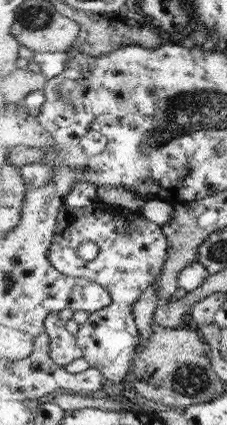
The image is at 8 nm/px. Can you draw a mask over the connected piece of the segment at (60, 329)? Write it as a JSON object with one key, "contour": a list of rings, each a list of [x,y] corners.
{"contour":[[[58,313],[49,314],[45,326],[51,336],[51,356],[58,365],[67,366],[79,358],[84,358],[85,350],[79,346],[78,337],[73,338]]]}

